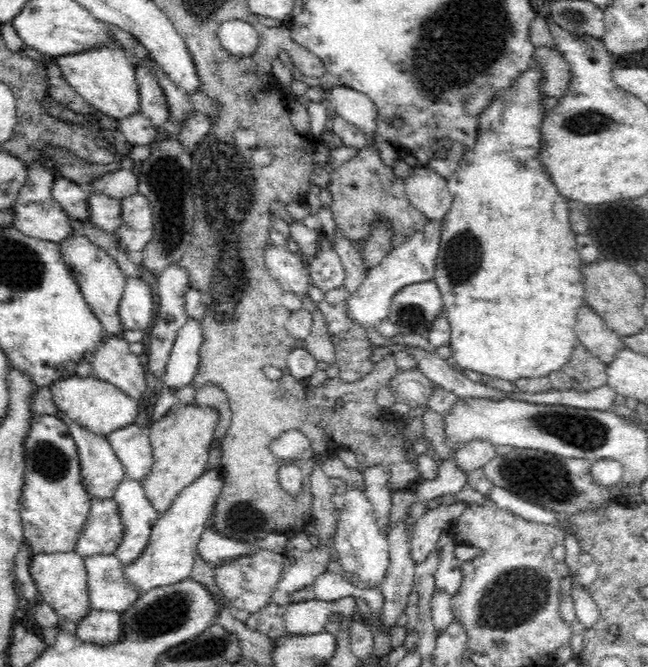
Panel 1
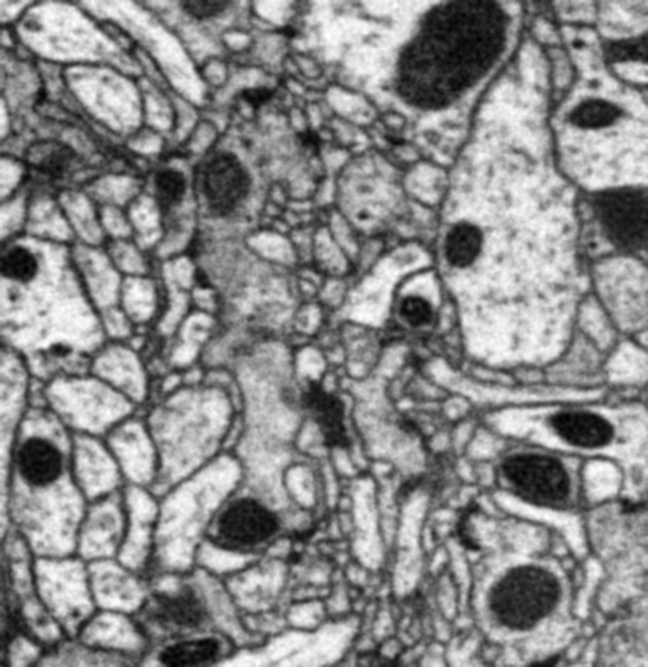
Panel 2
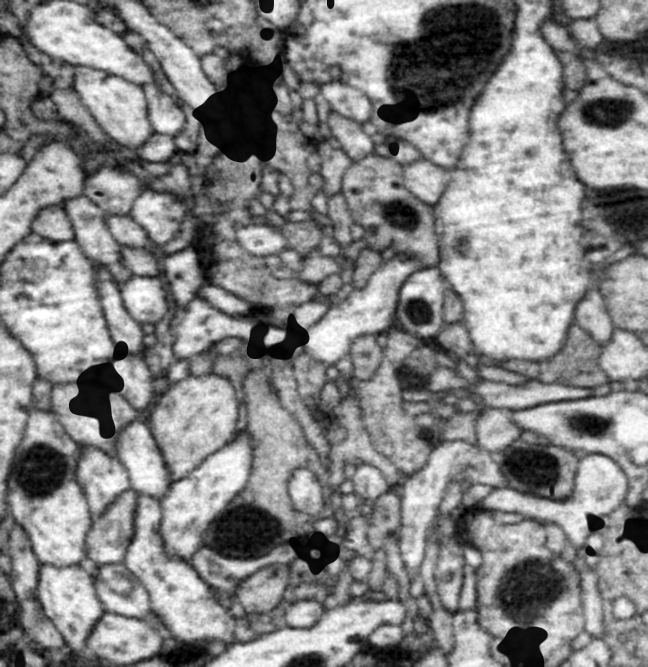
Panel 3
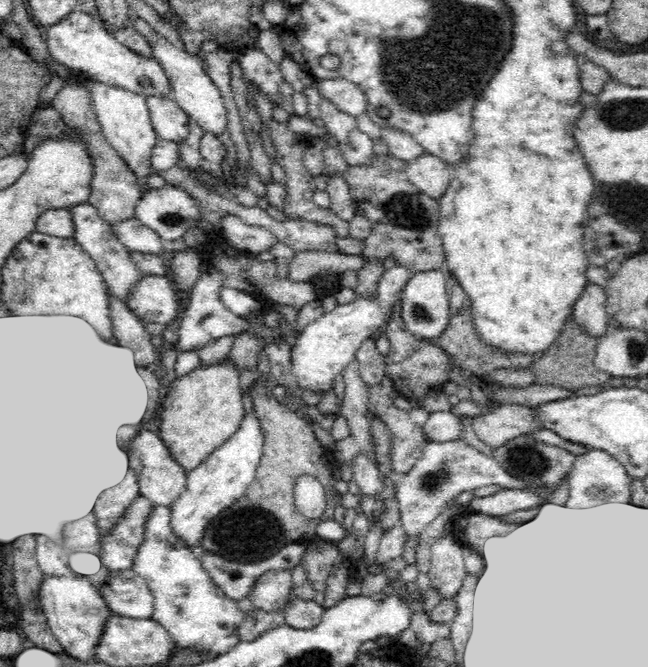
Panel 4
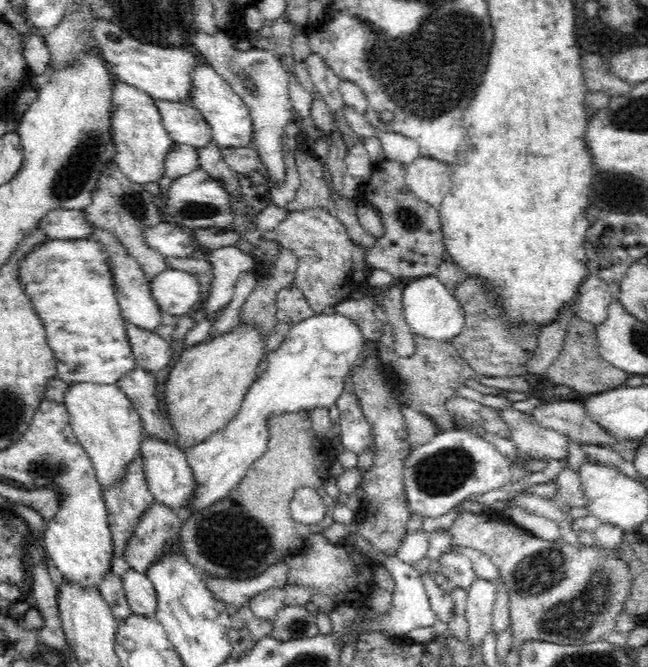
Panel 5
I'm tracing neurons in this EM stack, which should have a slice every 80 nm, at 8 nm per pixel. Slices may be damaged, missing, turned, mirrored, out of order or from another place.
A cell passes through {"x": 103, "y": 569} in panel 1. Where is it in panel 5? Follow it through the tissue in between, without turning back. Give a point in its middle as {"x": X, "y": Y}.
{"x": 139, "y": 590}

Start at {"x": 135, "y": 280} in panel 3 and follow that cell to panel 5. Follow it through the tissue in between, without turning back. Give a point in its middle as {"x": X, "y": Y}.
{"x": 176, "y": 292}

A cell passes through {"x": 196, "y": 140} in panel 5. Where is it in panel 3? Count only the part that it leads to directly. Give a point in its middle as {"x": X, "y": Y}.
{"x": 165, "y": 117}

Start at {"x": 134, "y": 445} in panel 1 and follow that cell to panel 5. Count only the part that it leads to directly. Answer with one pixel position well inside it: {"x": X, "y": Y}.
{"x": 167, "y": 473}

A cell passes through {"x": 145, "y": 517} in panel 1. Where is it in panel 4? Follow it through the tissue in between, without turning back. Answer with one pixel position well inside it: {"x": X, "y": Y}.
{"x": 188, "y": 604}

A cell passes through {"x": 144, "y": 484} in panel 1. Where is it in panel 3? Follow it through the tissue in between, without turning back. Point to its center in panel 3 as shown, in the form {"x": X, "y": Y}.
{"x": 197, "y": 417}

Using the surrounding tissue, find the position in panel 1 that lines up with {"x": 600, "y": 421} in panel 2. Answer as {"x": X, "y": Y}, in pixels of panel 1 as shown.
{"x": 601, "y": 421}

